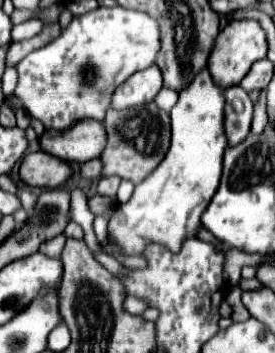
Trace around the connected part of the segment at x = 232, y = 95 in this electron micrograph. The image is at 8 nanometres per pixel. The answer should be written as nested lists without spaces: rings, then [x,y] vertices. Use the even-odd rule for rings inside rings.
[[[227,87],[225,91],[225,133],[231,147],[245,141],[251,131],[251,117],[253,117],[253,103],[249,95],[239,87]]]

